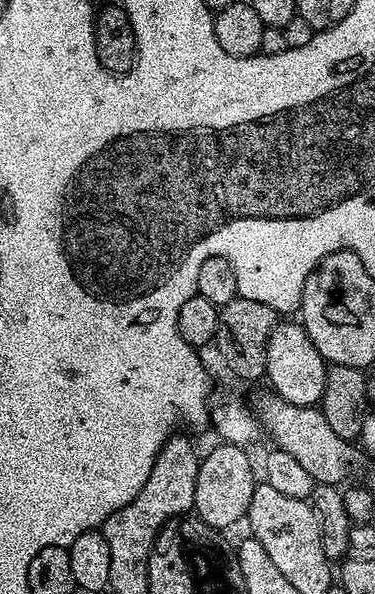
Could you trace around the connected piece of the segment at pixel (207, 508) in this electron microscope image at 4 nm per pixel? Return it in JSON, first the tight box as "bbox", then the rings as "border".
{"bbox":[193,442,257,530],"border":[[[222,442],[216,446],[199,461],[193,509],[210,528],[223,530],[245,517],[257,483],[252,476],[247,451],[241,445]]]}

